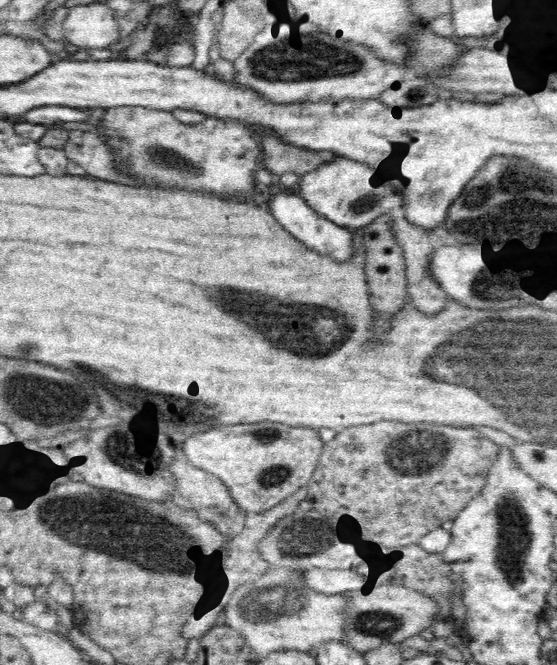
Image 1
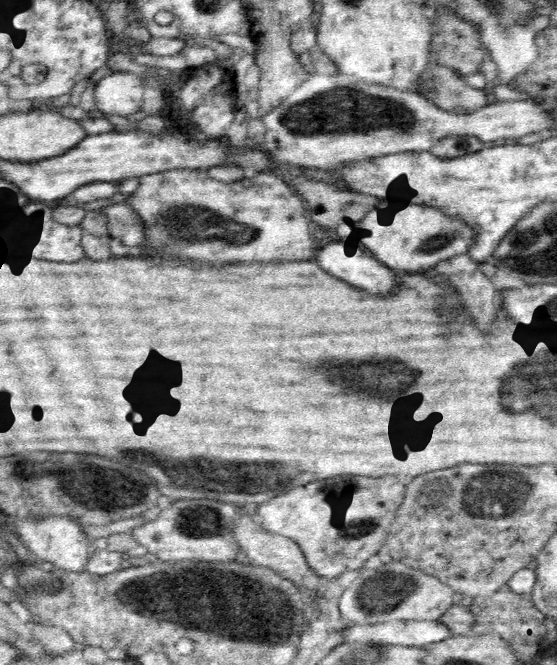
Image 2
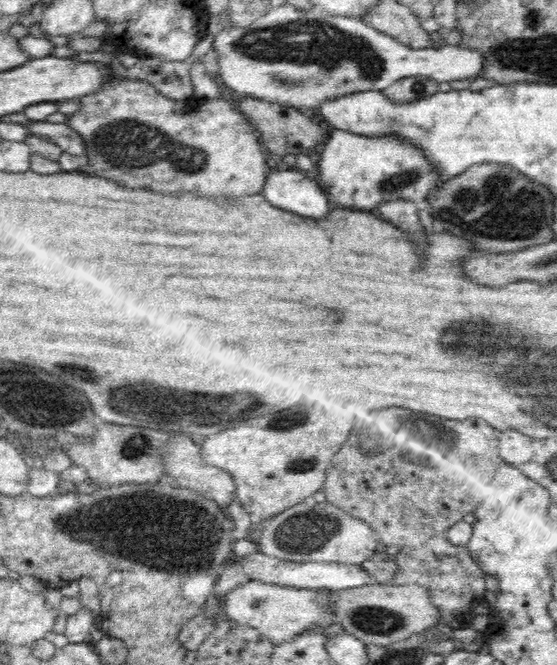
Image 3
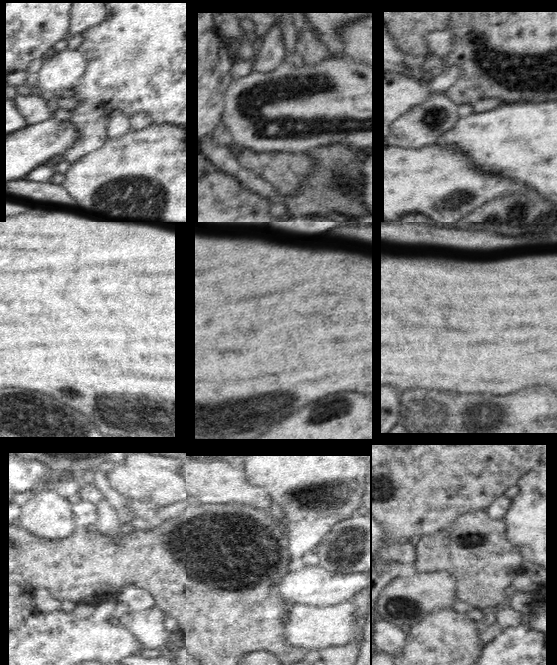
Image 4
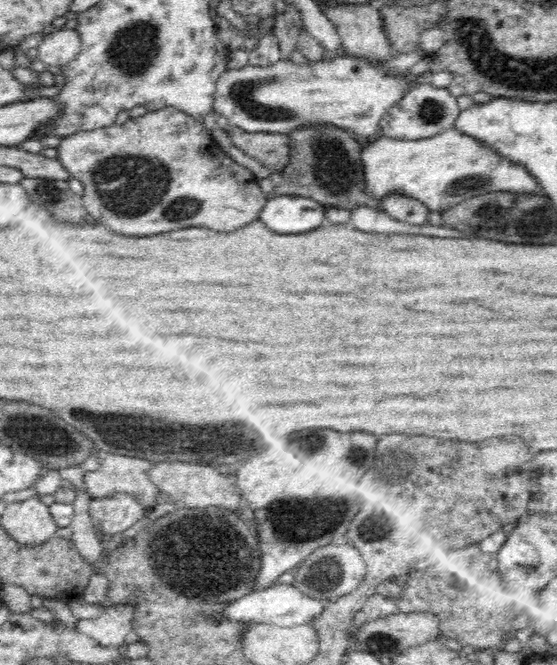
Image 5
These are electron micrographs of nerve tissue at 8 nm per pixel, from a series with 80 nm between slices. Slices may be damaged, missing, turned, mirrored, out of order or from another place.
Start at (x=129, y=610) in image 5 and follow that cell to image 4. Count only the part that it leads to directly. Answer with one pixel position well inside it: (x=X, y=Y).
(x=148, y=625)

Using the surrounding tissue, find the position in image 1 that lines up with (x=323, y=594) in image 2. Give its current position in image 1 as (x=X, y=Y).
(x=239, y=534)

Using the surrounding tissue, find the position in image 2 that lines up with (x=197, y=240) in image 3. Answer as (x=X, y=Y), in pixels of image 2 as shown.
(x=250, y=315)

